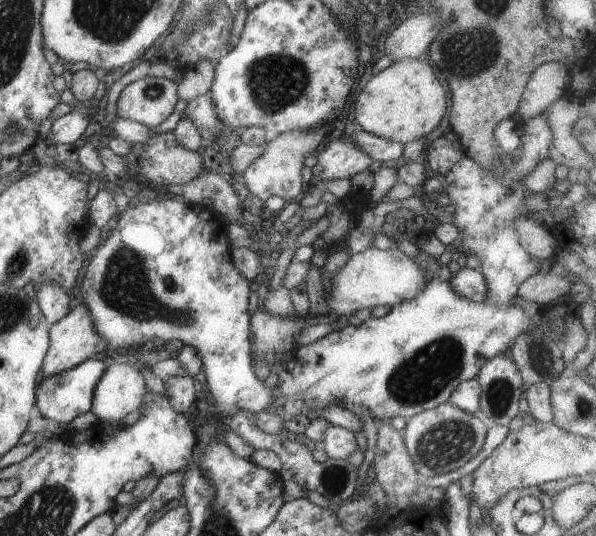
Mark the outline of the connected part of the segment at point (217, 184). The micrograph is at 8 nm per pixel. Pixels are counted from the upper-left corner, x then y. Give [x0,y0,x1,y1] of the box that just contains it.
[179,170,245,224]

